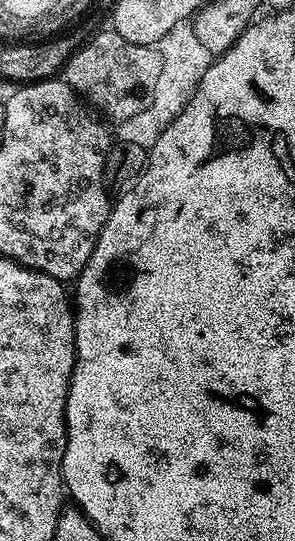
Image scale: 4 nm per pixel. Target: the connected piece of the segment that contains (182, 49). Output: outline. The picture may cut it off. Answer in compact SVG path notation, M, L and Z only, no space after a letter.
M189 21L174 24L174 27L162 36L156 47L162 56L162 67L151 103L143 110L141 116L131 119L126 125L119 125L119 134L116 135L121 142L138 144L145 148L151 147L160 132L184 110L184 106L192 98L202 76L205 75L206 68L214 61L214 56L198 40L195 27Z

